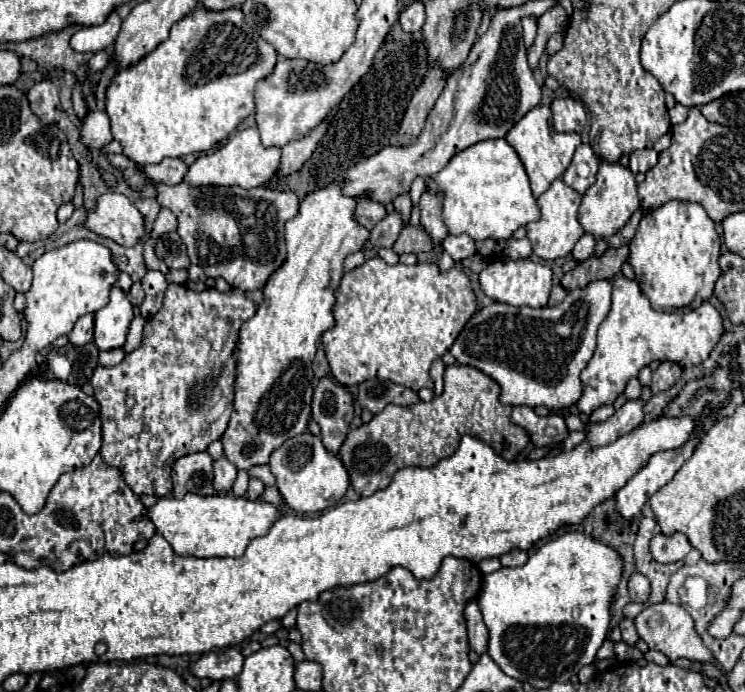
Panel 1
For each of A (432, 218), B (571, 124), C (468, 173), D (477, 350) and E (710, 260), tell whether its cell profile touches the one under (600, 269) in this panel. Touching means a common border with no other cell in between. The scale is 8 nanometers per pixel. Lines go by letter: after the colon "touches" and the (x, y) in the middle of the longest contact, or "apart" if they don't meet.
A: apart
B: apart
C: apart
D: touches (588, 283)
E: touches (628, 252)

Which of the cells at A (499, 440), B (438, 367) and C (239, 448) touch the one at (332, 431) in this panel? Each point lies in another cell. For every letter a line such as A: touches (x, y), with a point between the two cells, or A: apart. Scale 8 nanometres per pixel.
A: touches (343, 442)
B: apart
C: touches (312, 399)

